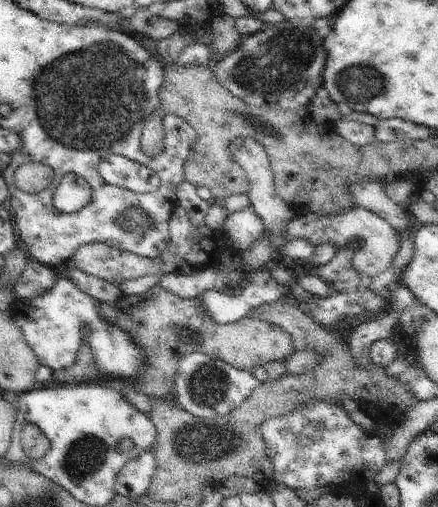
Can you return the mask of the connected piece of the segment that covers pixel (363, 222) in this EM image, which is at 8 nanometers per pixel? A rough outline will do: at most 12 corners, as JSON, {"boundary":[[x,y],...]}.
{"boundary":[[362,207],[308,213],[286,225],[293,239],[357,239],[352,268],[380,280],[402,246],[388,221]]}

